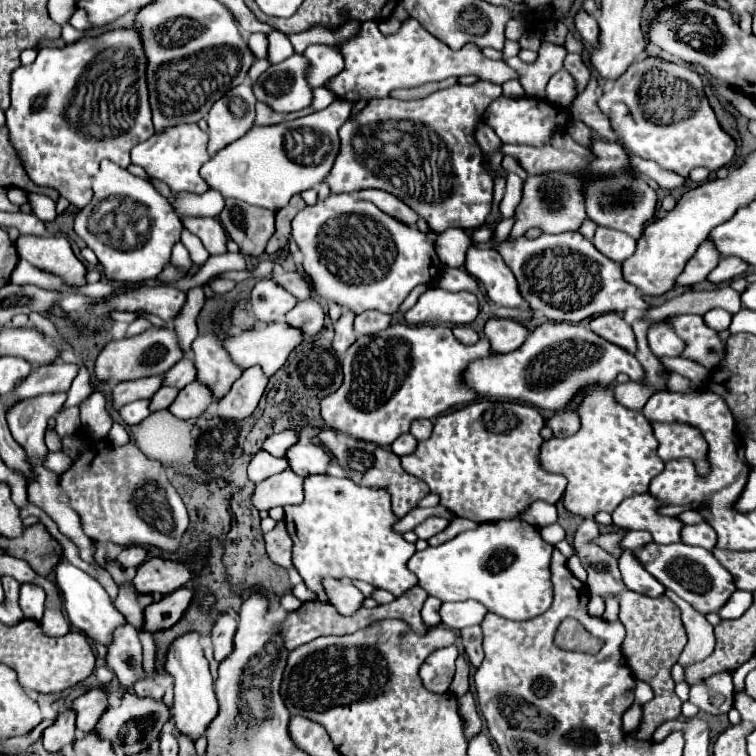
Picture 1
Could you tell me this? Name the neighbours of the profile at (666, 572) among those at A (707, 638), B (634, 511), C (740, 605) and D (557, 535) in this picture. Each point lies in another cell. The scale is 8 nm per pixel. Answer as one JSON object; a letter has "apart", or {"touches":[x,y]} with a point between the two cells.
{"A":{"touches":[686,601]},"B":{"touches":[666,543]},"C":{"touches":[727,601]},"D":"apart"}

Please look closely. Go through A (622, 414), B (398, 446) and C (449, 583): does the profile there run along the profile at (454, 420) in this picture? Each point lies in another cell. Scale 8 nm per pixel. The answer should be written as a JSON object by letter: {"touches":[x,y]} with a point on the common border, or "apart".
{"A":{"touches":[552,471]},"B":{"touches":[411,452]},"C":{"touches":[498,520]}}

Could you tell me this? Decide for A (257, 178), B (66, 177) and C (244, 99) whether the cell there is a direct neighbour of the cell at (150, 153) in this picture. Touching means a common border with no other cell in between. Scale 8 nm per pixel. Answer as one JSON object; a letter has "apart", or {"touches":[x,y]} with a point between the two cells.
{"A":{"touches":[201,175]},"B":{"touches":[137,144]},"C":{"touches":[207,144]}}

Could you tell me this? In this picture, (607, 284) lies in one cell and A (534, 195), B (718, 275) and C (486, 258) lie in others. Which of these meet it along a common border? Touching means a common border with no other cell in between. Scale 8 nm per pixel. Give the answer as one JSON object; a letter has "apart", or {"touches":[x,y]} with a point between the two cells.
{"A":{"touches":[560,232]},"B":"apart","C":{"touches":[512,273]}}

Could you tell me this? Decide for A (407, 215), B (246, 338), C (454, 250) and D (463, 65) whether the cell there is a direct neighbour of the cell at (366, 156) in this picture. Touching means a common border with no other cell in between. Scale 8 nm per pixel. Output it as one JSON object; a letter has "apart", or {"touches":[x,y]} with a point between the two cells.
{"A":{"touches":[391,194]},"B":"apart","C":{"touches":[454,227]},"D":{"touches":[491,82]}}

